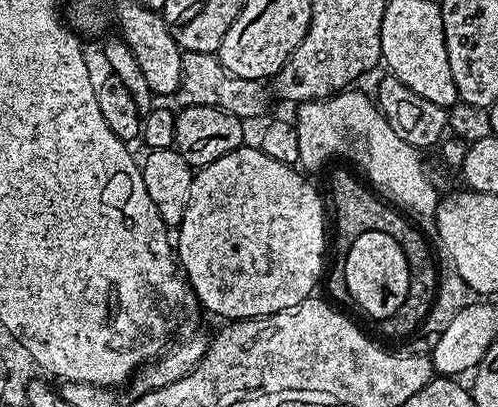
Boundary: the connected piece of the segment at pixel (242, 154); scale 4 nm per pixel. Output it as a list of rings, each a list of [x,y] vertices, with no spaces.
[[[245,145],[236,151],[226,153],[226,157],[218,157],[210,165],[199,168],[192,176],[190,185],[190,201],[186,205],[186,213],[174,235],[174,251],[182,268],[183,278],[187,286],[196,294],[196,299],[212,315],[221,315],[224,321],[238,319],[261,319],[263,315],[273,315],[282,309],[297,307],[302,300],[309,298],[324,271],[324,250],[330,247],[330,231],[324,228],[326,219],[326,203],[320,200],[316,187],[308,179],[307,174],[301,173],[293,164],[274,161],[274,157],[266,157],[266,153],[256,145]]]

